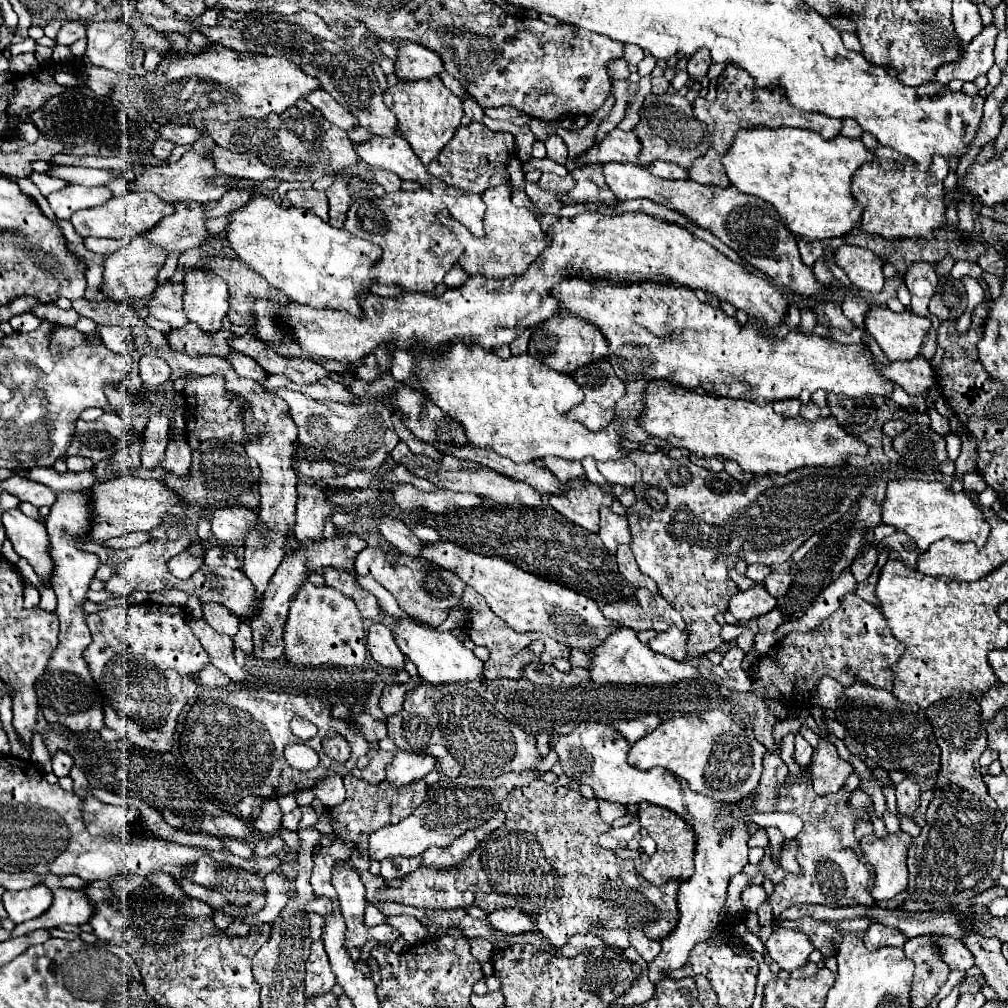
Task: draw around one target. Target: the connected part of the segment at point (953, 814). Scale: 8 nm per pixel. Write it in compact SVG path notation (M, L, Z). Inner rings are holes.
M941 699L925 709L925 715L929 723L933 725L933 733L937 737L937 743L941 747L941 773L937 779L937 787L933 793L933 801L927 809L927 825L921 829L921 833L913 839L909 847L909 883L907 883L907 895L913 901L925 901L933 907L937 913L953 911L949 907L957 905L953 913L959 913L963 917L971 917L971 899L991 887L995 887L997 879L1001 877L1001 861L1003 861L1003 845L1001 835L1005 829L1003 813L997 809L995 801L989 797L987 787L983 783L983 775L979 771L979 757L987 749L987 737L985 737L985 723L979 713L979 703L973 699Z

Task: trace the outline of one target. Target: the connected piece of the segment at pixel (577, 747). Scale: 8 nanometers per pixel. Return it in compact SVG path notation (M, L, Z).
M581 723L571 733L559 735L553 741L553 749L559 755L559 763L565 775L583 785L589 785L595 791L597 799L621 805L637 805L641 801L661 805L685 819L695 833L695 873L679 887L679 923L675 931L661 941L663 949L659 957L649 963L649 979L657 985L667 977L667 973L681 969L687 963L691 949L699 941L707 941L719 925L719 915L727 899L729 881L747 865L747 841L751 837L749 827L755 825L747 819L747 809L753 807L755 793L737 803L723 803L687 789L687 781L675 777L675 773L671 773L669 769L651 767L649 771L641 771L627 761L629 743L625 741L625 737L613 725L605 723Z

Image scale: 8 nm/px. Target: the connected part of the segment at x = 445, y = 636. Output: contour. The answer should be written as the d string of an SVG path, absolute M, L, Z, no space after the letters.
M415 619L397 621L393 627L395 639L399 649L413 661L419 671L419 677L431 685L445 685L445 683L467 683L475 679L483 679L485 663L473 655L473 651L465 649L463 643L453 633L437 633L433 629L423 627Z

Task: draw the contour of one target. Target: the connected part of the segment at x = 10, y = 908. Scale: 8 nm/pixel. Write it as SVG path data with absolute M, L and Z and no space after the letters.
M37 885L25 891L5 891L3 905L13 923L23 923L39 917L49 909L53 893L45 885Z

